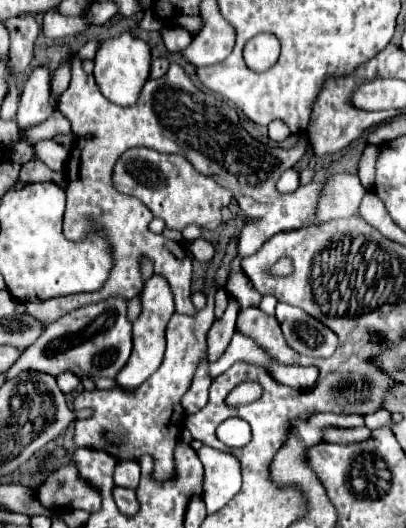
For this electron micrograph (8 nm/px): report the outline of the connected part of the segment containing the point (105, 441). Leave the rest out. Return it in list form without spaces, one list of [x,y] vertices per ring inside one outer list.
[[[215,290],[207,292],[207,306],[197,312],[197,318],[185,314],[173,314],[165,328],[165,358],[161,366],[145,380],[133,394],[115,390],[83,390],[75,398],[75,408],[93,408],[91,418],[75,420],[75,444],[83,448],[103,450],[117,460],[137,460],[141,454],[149,454],[155,460],[155,478],[165,480],[173,474],[173,446],[185,426],[185,410],[181,408],[181,396],[189,390],[189,382],[197,370],[197,362],[207,354],[205,334],[215,322],[213,316]]]

